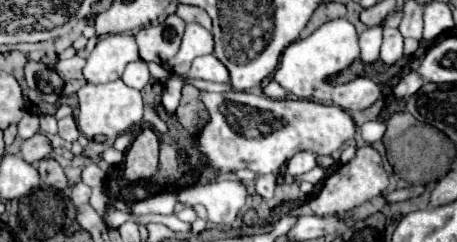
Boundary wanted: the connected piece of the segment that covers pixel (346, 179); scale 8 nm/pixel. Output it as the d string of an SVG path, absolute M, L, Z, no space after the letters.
M364 144L356 150L356 156L348 164L342 164L332 176L326 178L322 190L308 204L316 216L340 216L380 196L386 190L386 186L388 186L388 174L382 166L378 150L372 148L370 144Z

